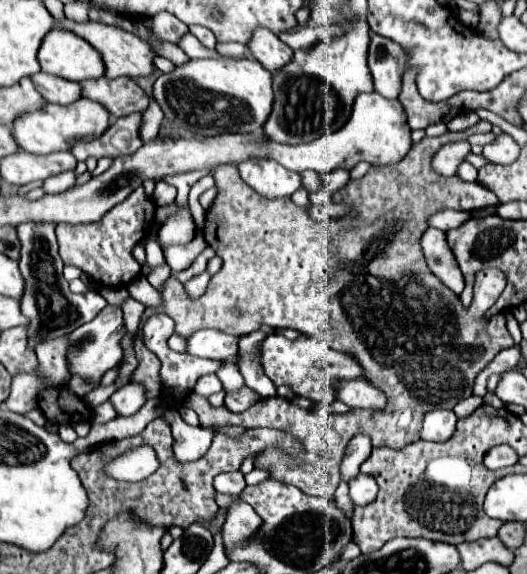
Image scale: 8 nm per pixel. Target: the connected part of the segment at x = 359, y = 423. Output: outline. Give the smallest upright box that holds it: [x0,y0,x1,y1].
[134,121,500,501]

